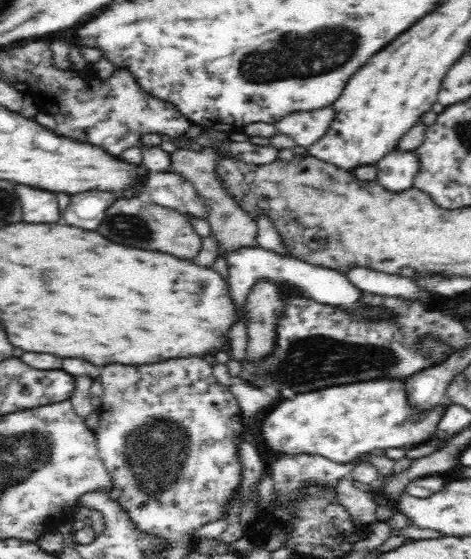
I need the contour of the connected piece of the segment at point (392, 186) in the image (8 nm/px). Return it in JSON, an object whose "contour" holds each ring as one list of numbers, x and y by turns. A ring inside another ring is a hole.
{"contour":[[395,148,376,162,376,183,389,192,401,192,413,187,418,169,418,158,414,151]]}

